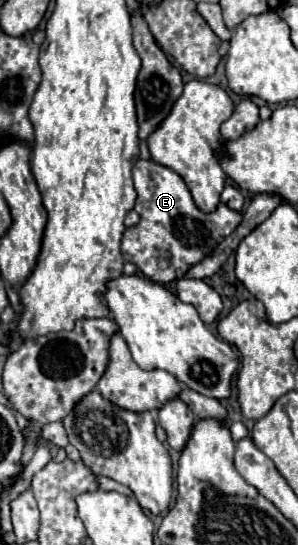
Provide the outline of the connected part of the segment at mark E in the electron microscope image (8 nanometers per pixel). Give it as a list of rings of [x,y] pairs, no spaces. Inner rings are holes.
[[[152,159],[134,163],[134,189],[138,193],[134,211],[140,215],[140,223],[126,229],[122,239],[122,255],[124,261],[134,263],[146,279],[160,285],[184,277],[188,267],[204,259],[214,249],[214,241],[218,245],[240,225],[242,219],[238,211],[232,211],[224,203],[220,203],[214,213],[202,213],[192,203],[192,195],[180,175]]]

